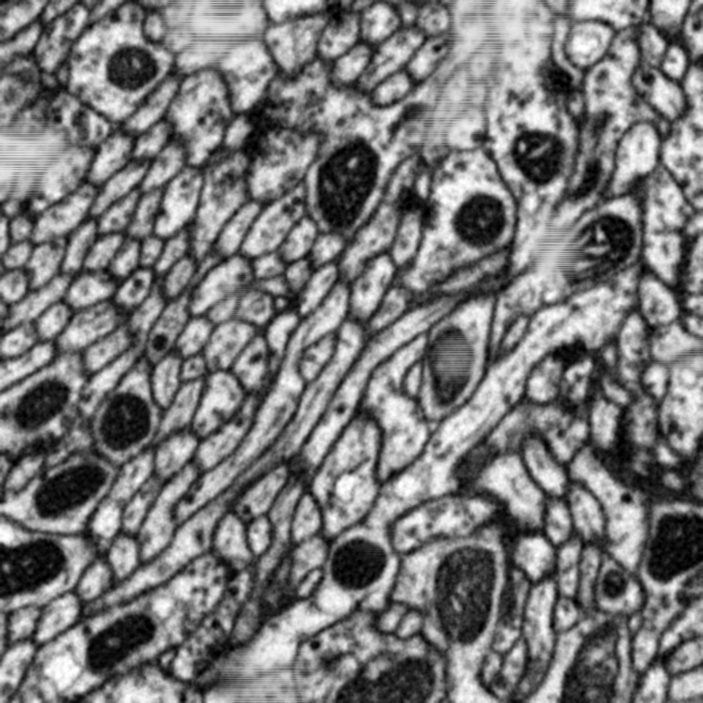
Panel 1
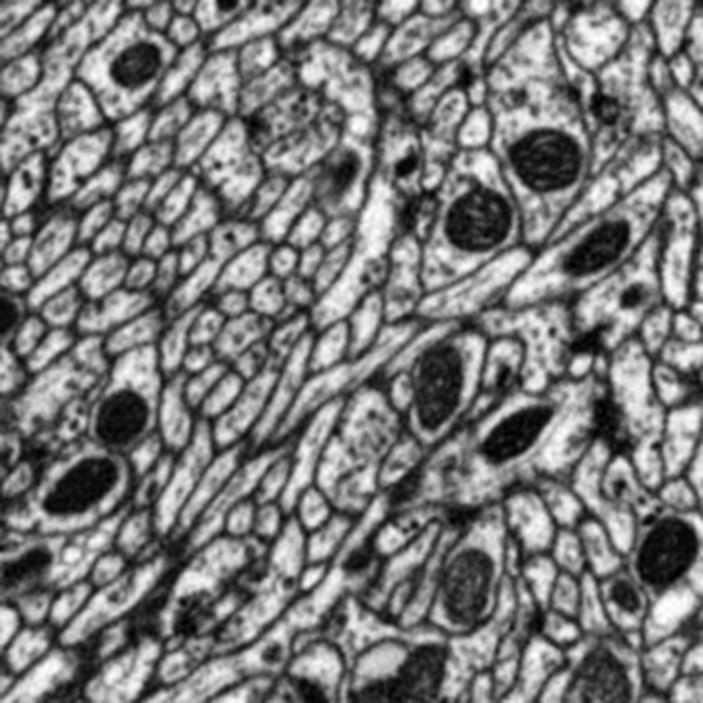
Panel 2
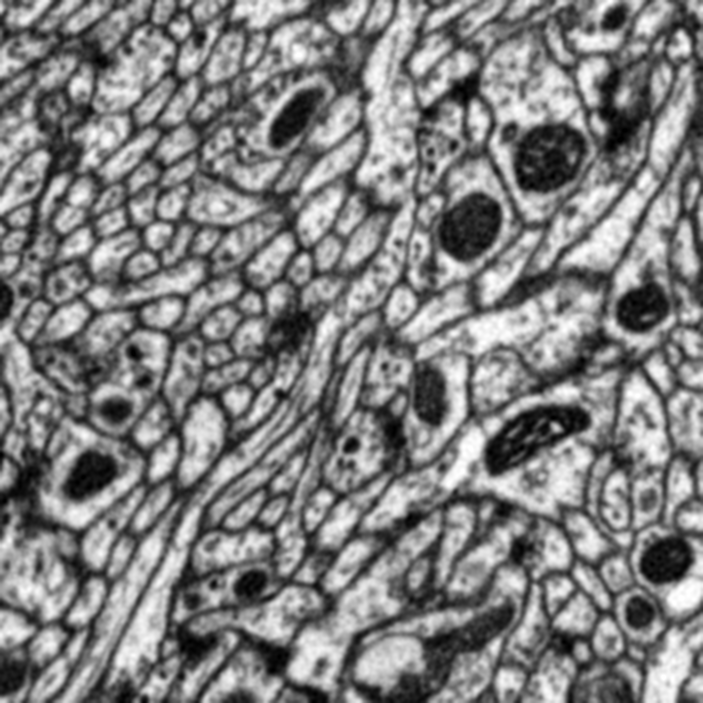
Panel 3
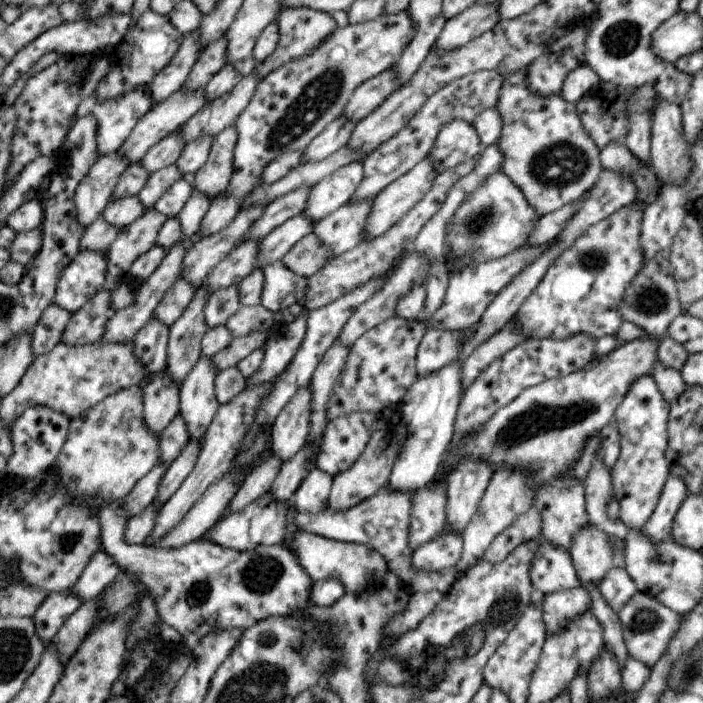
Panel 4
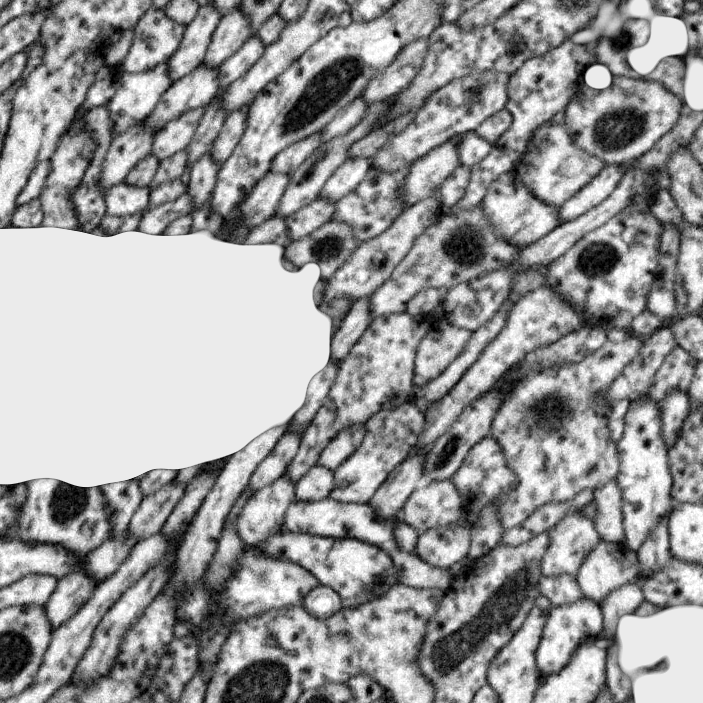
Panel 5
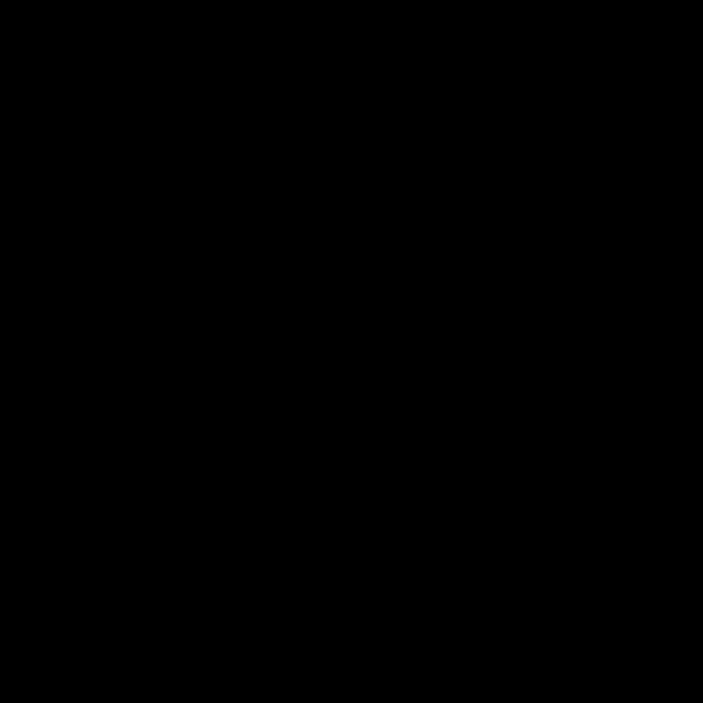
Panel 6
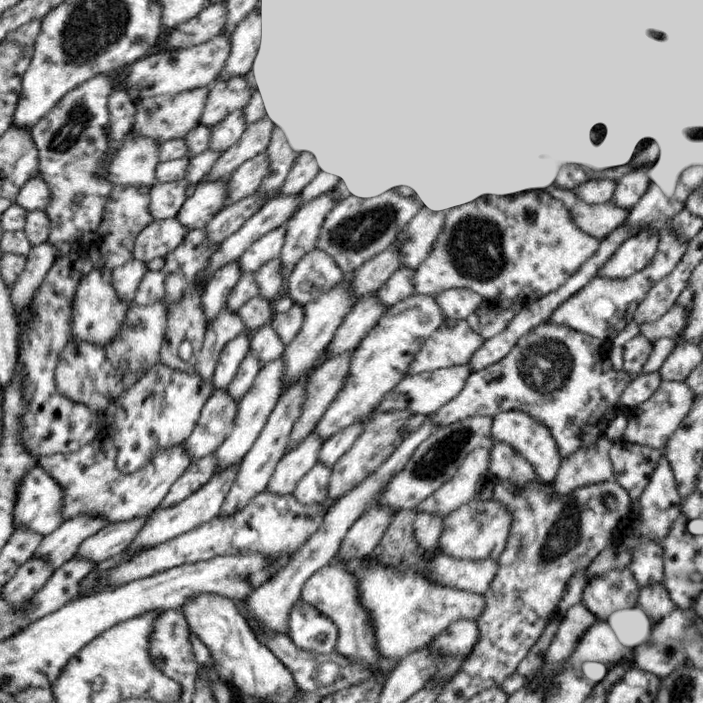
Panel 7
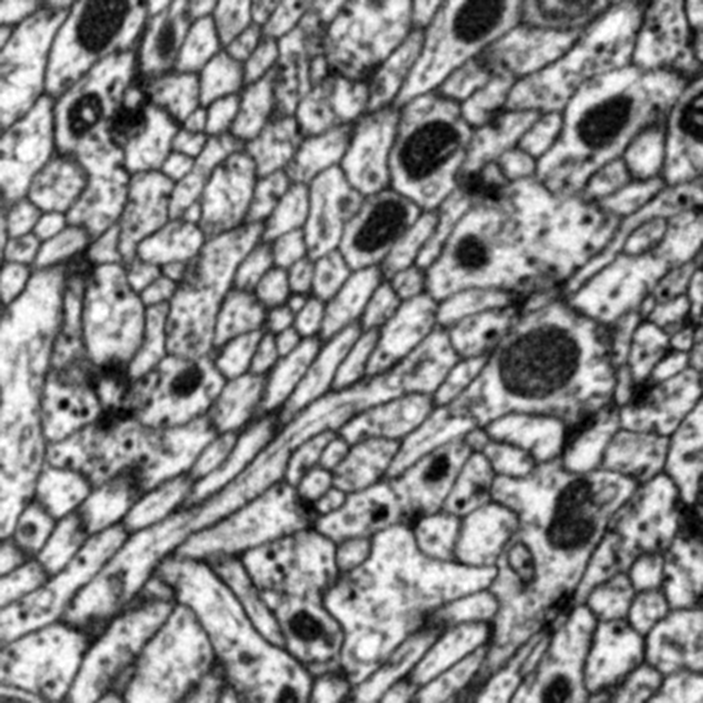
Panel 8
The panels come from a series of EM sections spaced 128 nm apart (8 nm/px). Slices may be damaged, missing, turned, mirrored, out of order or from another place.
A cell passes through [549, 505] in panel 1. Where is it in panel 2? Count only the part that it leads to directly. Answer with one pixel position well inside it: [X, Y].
[567, 551]

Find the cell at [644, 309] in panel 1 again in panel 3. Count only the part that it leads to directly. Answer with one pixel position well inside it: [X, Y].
[656, 367]

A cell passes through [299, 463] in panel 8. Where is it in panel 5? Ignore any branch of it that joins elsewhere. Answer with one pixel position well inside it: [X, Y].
[263, 516]

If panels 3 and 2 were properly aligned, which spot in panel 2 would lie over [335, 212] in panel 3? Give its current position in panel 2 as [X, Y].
[337, 205]

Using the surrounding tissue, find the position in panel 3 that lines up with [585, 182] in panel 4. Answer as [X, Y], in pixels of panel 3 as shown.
[580, 177]

